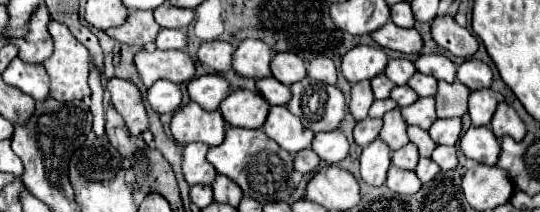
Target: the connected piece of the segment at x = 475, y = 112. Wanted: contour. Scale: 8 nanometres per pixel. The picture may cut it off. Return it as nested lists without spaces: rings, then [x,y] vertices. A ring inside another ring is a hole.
[[[477,89],[469,95],[469,115],[473,125],[489,125],[497,103],[503,101],[503,95],[493,89]]]

